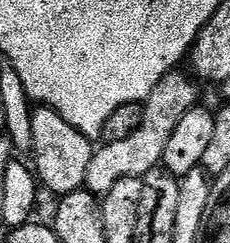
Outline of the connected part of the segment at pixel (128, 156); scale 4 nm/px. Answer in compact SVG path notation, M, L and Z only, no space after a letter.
M183 71L167 73L165 79L161 79L161 83L153 87L147 100L142 102L144 119L137 131L133 131L123 142L107 145L103 143L92 152L86 189L96 195L102 195L113 191L113 186L121 183L121 179L143 177L151 169L160 168L165 155L165 143L169 143L169 135L173 135L173 127L181 123L181 119L190 109L200 104L198 89L200 86L186 72L184 73Z

